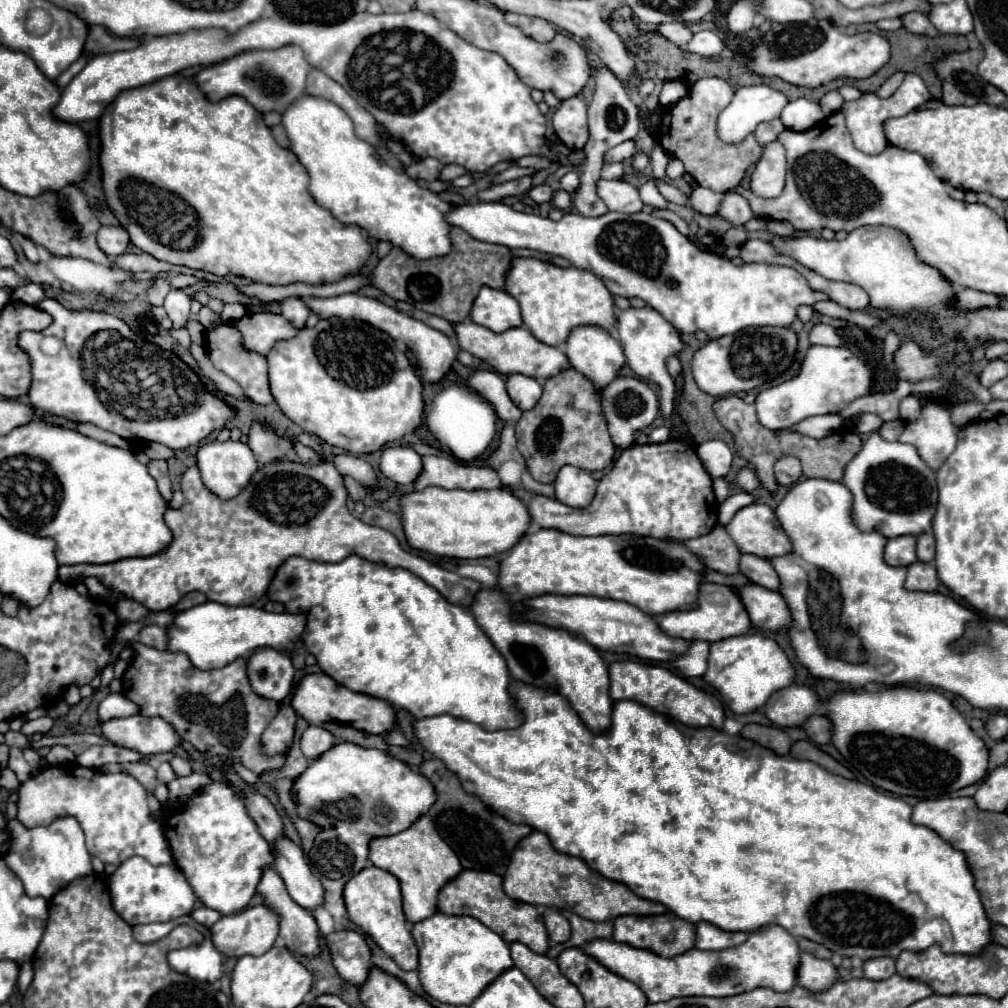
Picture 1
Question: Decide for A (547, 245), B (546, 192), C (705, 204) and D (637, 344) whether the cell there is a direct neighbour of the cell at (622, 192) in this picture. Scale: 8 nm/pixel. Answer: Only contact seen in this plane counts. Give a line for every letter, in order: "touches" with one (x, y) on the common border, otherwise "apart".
A: touches (624, 212)
B: apart
C: apart
D: apart

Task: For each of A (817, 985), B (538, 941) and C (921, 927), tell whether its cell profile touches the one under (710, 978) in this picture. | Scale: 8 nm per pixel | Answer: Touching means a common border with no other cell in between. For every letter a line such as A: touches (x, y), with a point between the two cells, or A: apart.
A: touches (797, 968)
B: apart
C: touches (775, 924)

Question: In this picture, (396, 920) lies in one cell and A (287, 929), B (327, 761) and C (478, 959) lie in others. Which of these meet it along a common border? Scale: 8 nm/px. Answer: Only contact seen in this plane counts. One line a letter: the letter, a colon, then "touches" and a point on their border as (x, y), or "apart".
A: apart
B: touches (360, 870)
C: touches (415, 945)

